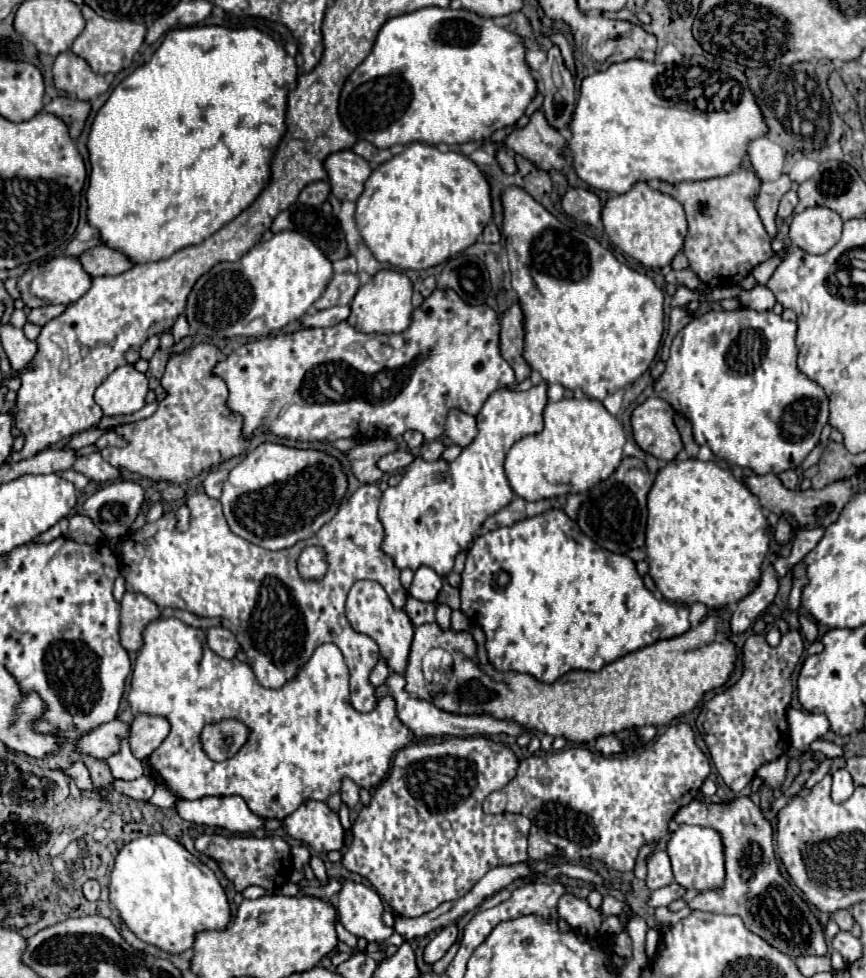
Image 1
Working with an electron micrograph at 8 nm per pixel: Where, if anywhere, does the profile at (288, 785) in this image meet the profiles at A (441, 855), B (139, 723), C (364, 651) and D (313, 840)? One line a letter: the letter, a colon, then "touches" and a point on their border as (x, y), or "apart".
A: touches (390, 764)
B: touches (169, 729)
C: touches (307, 661)
D: touches (302, 804)

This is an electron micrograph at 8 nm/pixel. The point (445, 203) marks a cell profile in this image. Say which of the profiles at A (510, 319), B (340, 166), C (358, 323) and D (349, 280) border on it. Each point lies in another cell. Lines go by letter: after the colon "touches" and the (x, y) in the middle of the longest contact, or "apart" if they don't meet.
A: apart
B: touches (364, 185)
C: touches (397, 269)
D: apart

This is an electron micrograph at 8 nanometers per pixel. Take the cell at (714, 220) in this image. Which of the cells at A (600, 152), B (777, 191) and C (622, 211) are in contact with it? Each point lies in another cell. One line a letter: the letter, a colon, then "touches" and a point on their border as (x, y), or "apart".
A: touches (708, 178)
B: touches (758, 213)
C: touches (686, 219)

